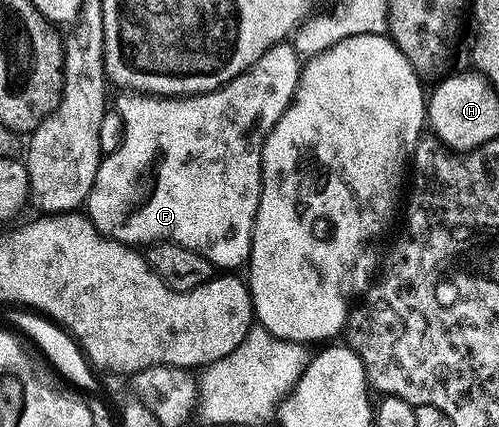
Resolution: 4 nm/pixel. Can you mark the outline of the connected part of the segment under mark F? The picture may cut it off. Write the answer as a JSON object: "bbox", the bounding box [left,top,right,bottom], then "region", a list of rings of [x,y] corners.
{"bbox":[84,43,303,271],"region":[[[290,43],[268,47],[268,51],[264,51],[264,55],[260,55],[260,59],[256,59],[256,63],[252,63],[252,67],[248,67],[240,75],[236,75],[236,79],[232,79],[227,85],[221,85],[220,88],[213,89],[210,93],[196,93],[183,98],[160,97],[136,92],[122,95],[126,97],[120,98],[116,105],[116,111],[122,117],[122,142],[116,151],[103,156],[102,162],[98,164],[94,186],[90,189],[84,202],[85,212],[95,227],[105,237],[111,237],[113,241],[123,241],[125,245],[149,247],[155,243],[169,243],[188,247],[192,251],[204,255],[204,259],[208,259],[211,265],[222,271],[237,270],[234,269],[237,265],[245,266],[250,260],[252,231],[262,190],[262,148],[272,127],[276,127],[280,115],[284,115],[284,111],[290,106],[294,92],[298,90],[298,77],[302,73],[303,62],[298,61],[299,50],[295,49],[290,46]]]}

